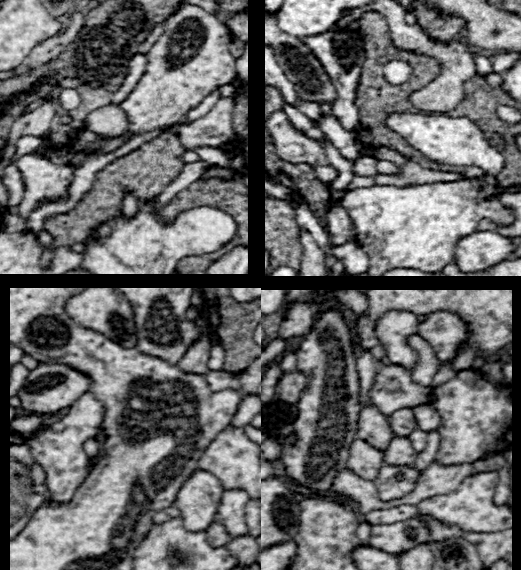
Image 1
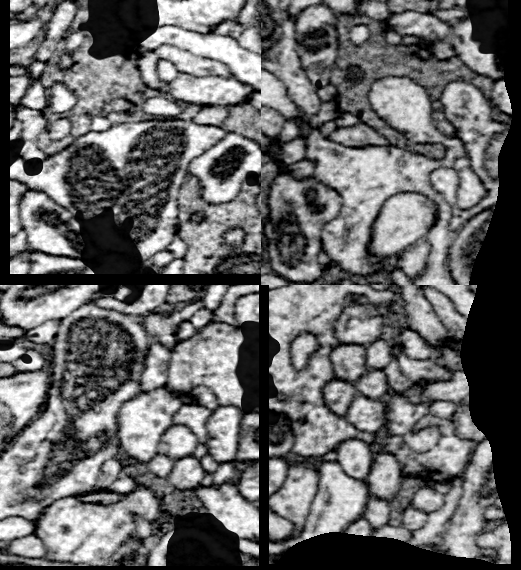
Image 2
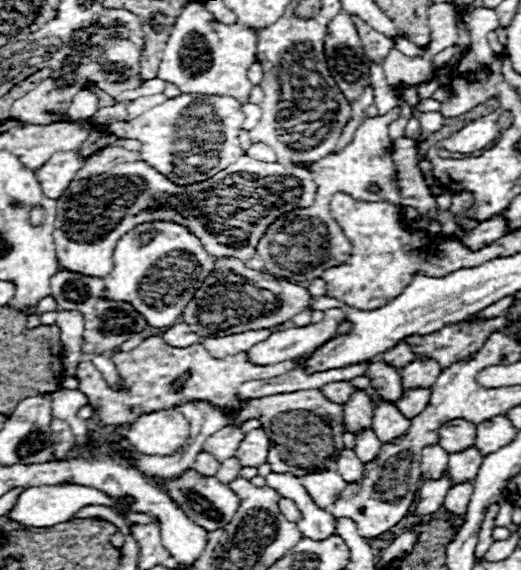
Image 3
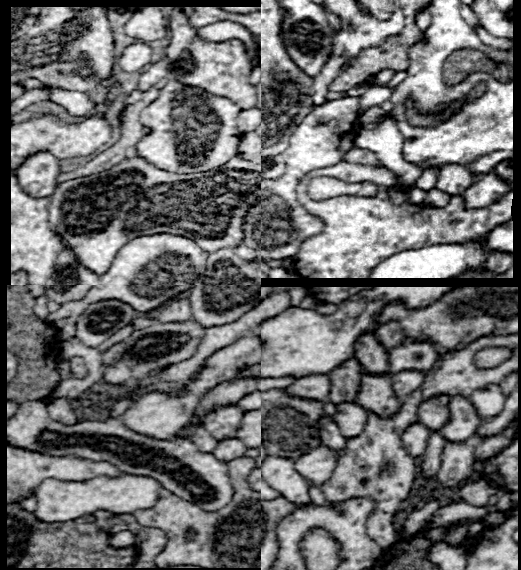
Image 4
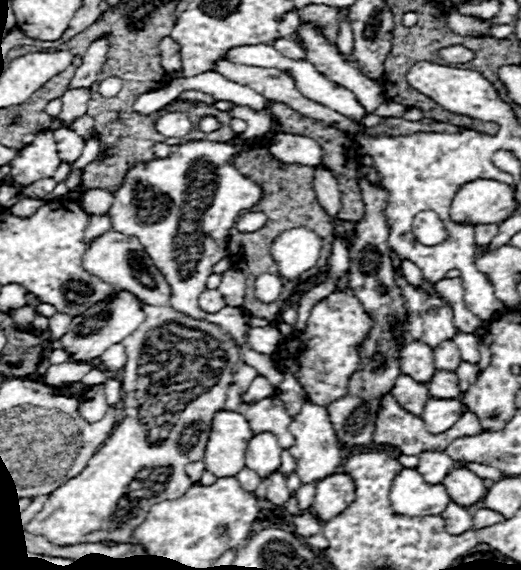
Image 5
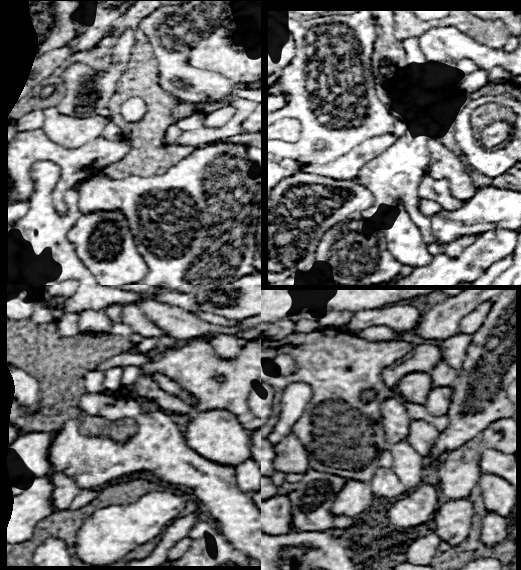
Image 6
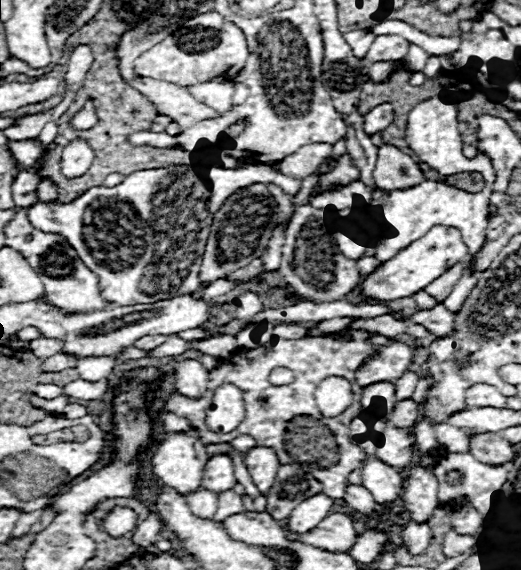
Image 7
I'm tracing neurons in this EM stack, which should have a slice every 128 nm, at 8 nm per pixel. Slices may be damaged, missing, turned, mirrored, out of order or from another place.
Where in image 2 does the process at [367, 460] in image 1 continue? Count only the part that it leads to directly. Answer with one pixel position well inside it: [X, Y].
[339, 394]

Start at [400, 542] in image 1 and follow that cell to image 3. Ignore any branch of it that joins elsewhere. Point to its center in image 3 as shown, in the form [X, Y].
[367, 444]

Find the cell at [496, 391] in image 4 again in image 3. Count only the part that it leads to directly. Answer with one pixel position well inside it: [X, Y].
[499, 432]

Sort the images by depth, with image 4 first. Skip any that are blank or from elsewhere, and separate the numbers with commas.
4, 3, 6, 7, 2, 5, 1

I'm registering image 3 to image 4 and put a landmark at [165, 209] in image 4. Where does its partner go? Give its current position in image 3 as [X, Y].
[168, 207]

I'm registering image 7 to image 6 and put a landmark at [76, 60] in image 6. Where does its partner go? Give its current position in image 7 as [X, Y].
[25, 69]

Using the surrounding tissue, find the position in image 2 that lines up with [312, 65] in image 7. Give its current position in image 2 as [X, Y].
[285, 24]

